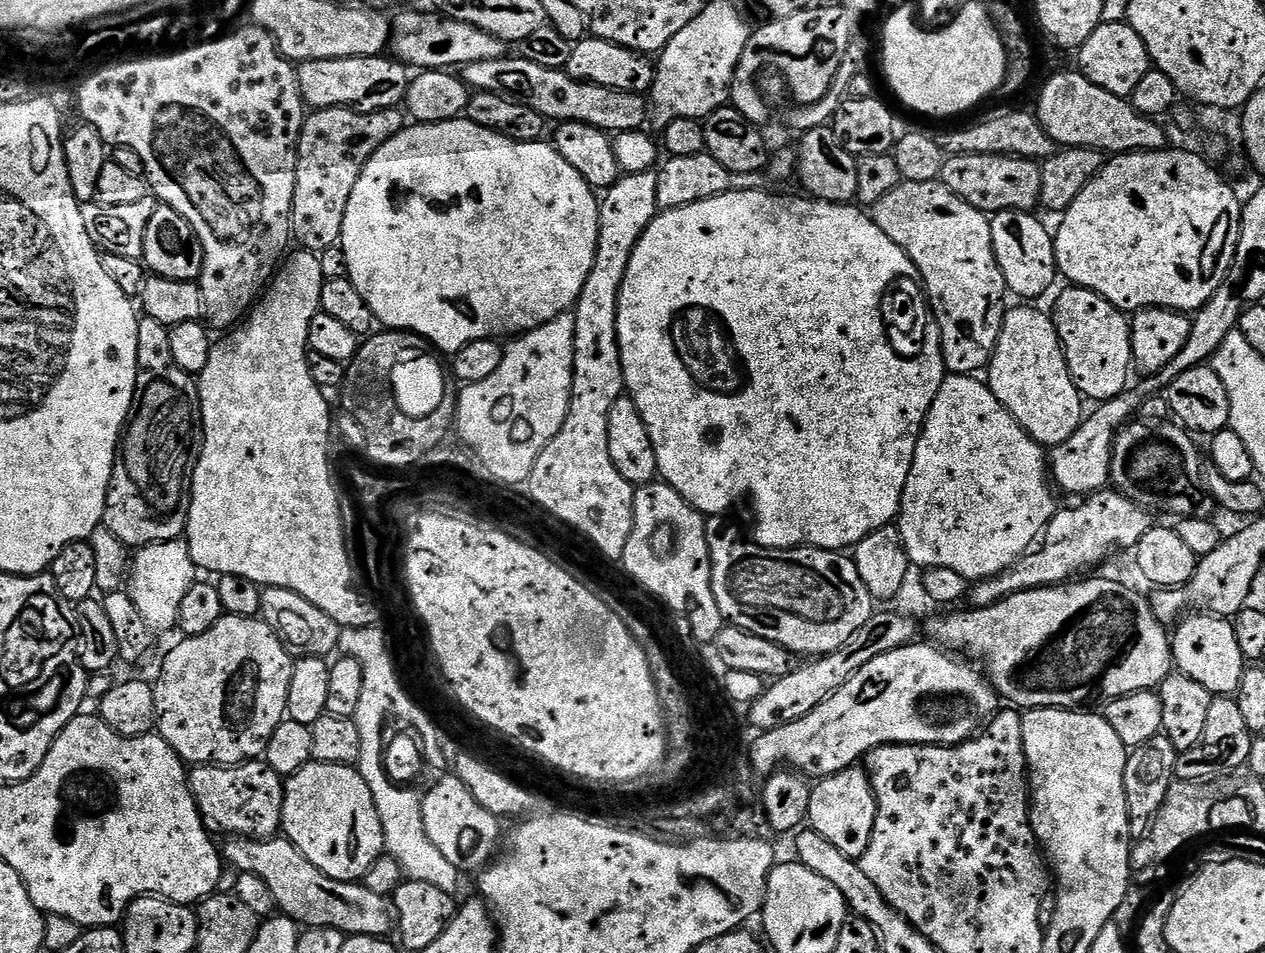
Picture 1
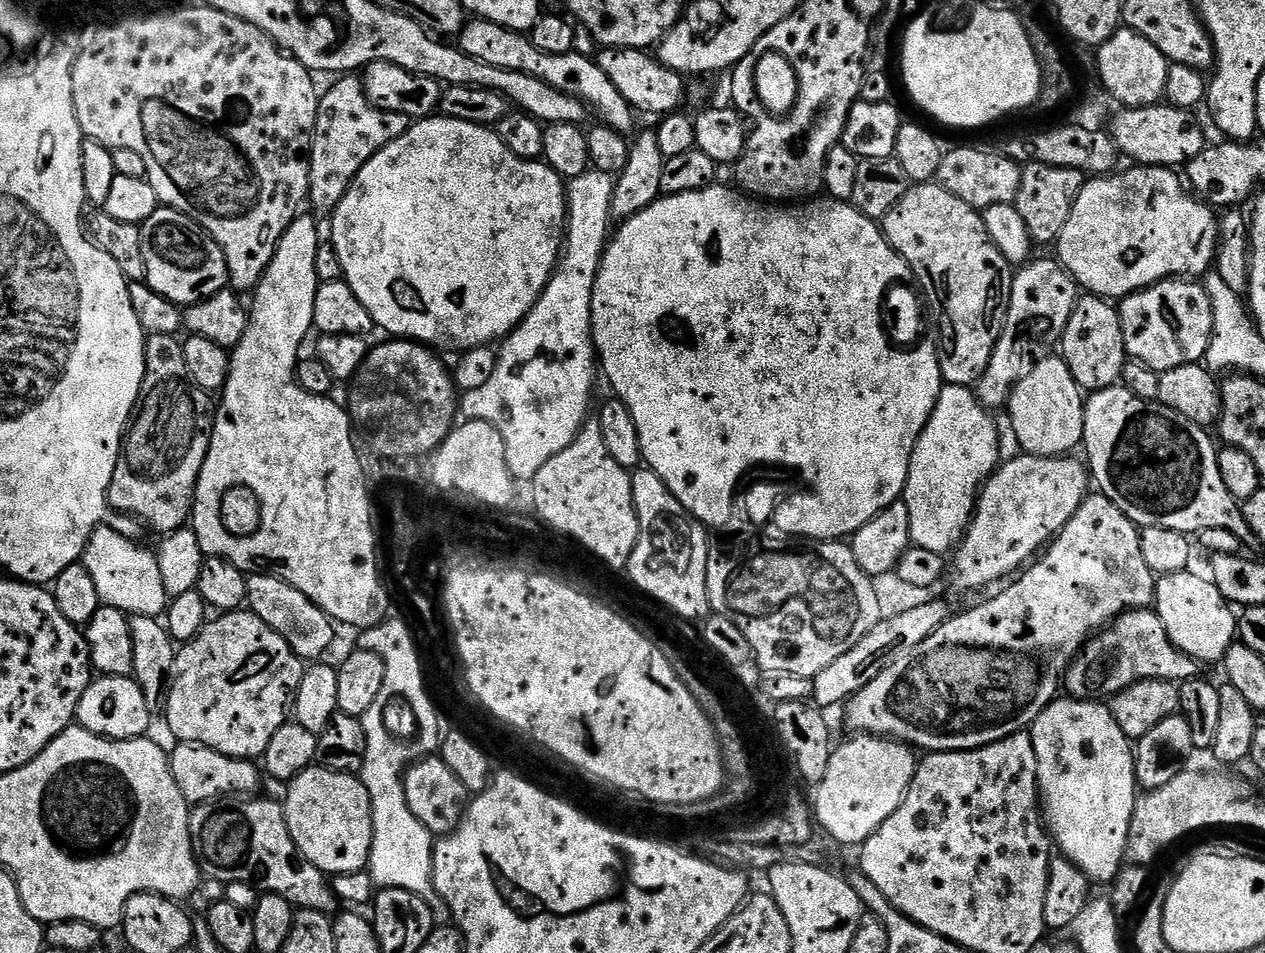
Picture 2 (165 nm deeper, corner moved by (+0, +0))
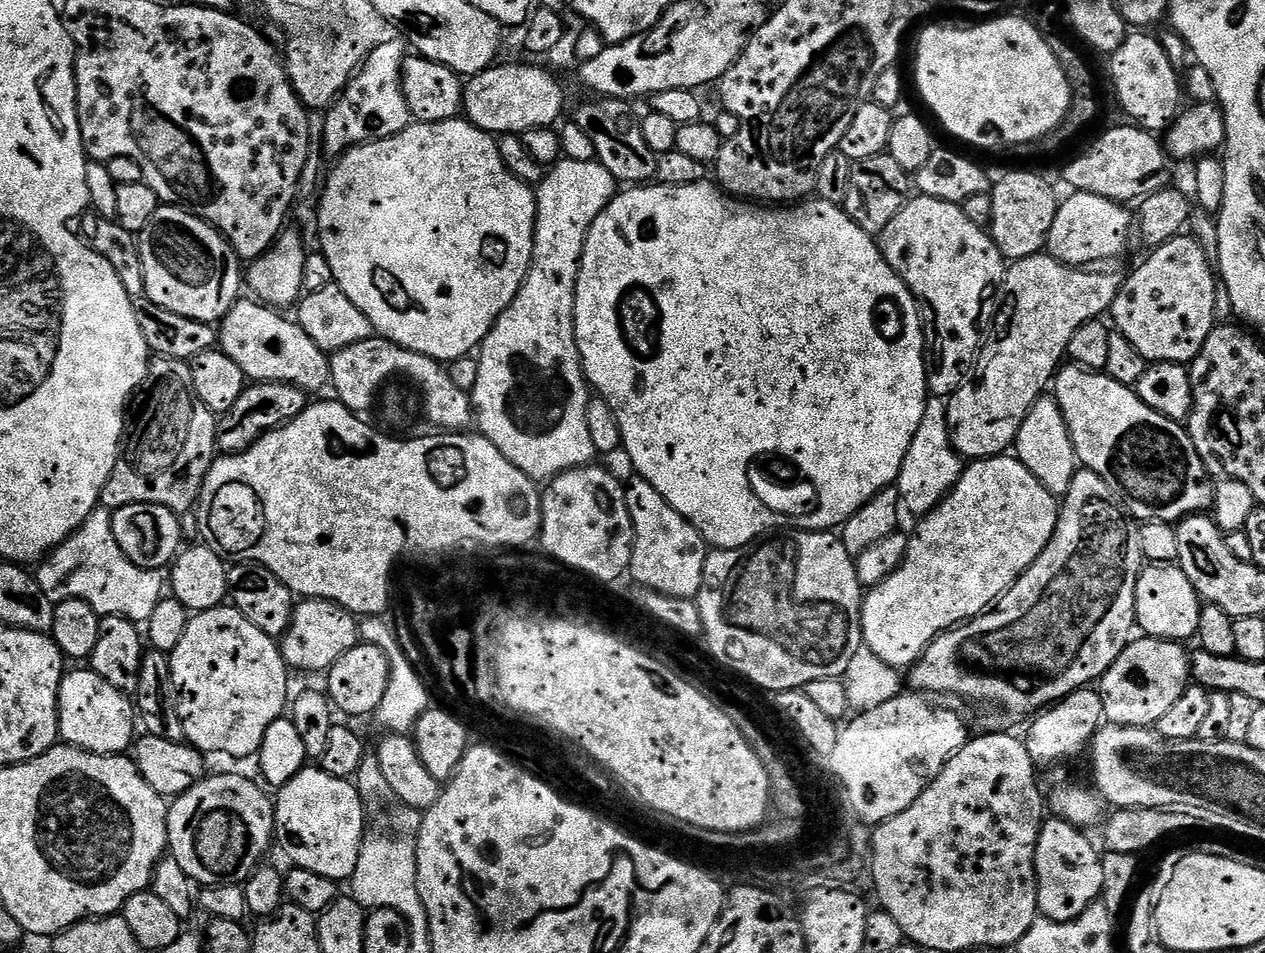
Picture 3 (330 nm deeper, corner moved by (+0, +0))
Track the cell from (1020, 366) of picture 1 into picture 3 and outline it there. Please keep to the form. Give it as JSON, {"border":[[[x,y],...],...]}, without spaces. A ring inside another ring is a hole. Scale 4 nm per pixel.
{"border":[[[1045,394],[1034,402],[1034,406],[1026,414],[1022,426],[1016,435],[1014,445],[1015,455],[1050,490],[1053,496],[1063,498],[1070,490],[1070,482],[1078,471],[1076,451],[1066,426],[1066,418],[1058,406],[1058,402],[1051,395]]]}

